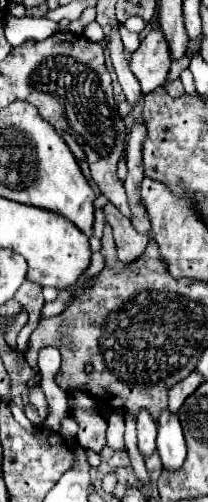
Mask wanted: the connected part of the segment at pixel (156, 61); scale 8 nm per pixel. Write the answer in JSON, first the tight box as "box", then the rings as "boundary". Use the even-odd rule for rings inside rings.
{"box":[131,30,171,94],"boundary":[[[149,30],[149,34],[141,40],[141,46],[131,56],[131,72],[139,80],[143,94],[163,86],[169,66],[171,56],[163,32]]]}

